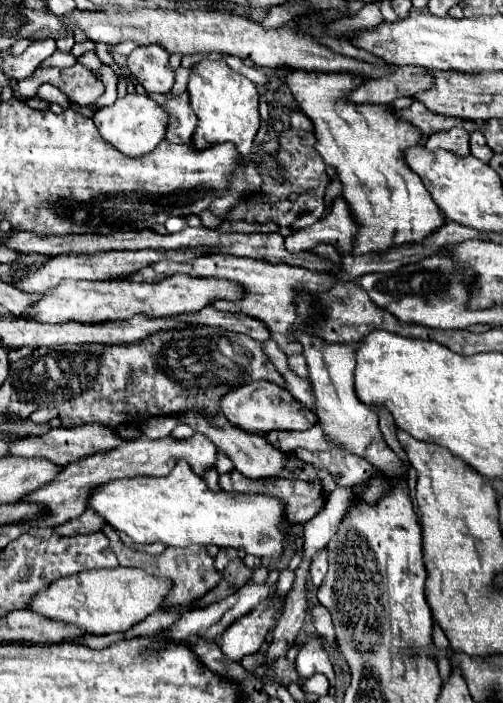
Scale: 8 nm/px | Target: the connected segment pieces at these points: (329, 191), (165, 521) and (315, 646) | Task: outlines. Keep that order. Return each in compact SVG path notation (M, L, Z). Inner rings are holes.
M334 176L334 178L328 185L325 192L325 196L324 196L325 205L333 202L333 200L338 198L341 195L341 193L342 193L342 184L338 180L338 178Z
M178 462L168 476L134 476L110 480L96 486L88 496L88 506L100 514L118 532L132 538L134 544L154 544L162 542L166 546L190 546L190 544L216 544L220 548L244 548L246 554L258 558L278 556L286 544L286 520L282 516L282 502L266 494L230 494L230 492L210 492L206 482L196 476L188 462Z
M316 638L306 640L304 646L300 648L298 658L296 658L296 670L302 678L310 678L312 674L322 672L324 676L328 676L330 684L334 682L334 670L332 670L332 664L328 660L328 654L322 648L320 640L316 640Z

